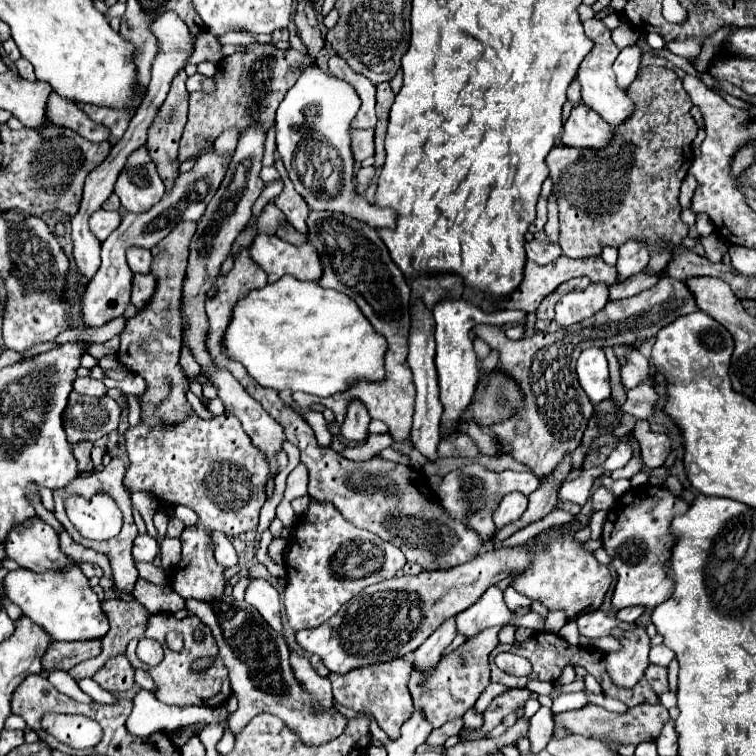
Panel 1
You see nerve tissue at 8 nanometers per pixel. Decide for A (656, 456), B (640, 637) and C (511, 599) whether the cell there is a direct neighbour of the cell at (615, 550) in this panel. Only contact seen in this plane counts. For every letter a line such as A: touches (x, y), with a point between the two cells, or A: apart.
A: apart
B: apart
C: apart

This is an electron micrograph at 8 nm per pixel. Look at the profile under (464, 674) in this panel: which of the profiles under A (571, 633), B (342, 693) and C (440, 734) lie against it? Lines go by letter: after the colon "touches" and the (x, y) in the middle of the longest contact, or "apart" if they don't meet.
A: apart
B: touches (408, 689)
C: touches (448, 721)

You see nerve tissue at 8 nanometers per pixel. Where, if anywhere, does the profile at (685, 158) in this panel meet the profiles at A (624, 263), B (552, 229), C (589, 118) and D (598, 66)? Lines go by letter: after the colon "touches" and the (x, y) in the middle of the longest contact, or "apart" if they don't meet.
A: touches (637, 239)
B: touches (557, 216)
C: touches (591, 148)
D: touches (630, 113)

